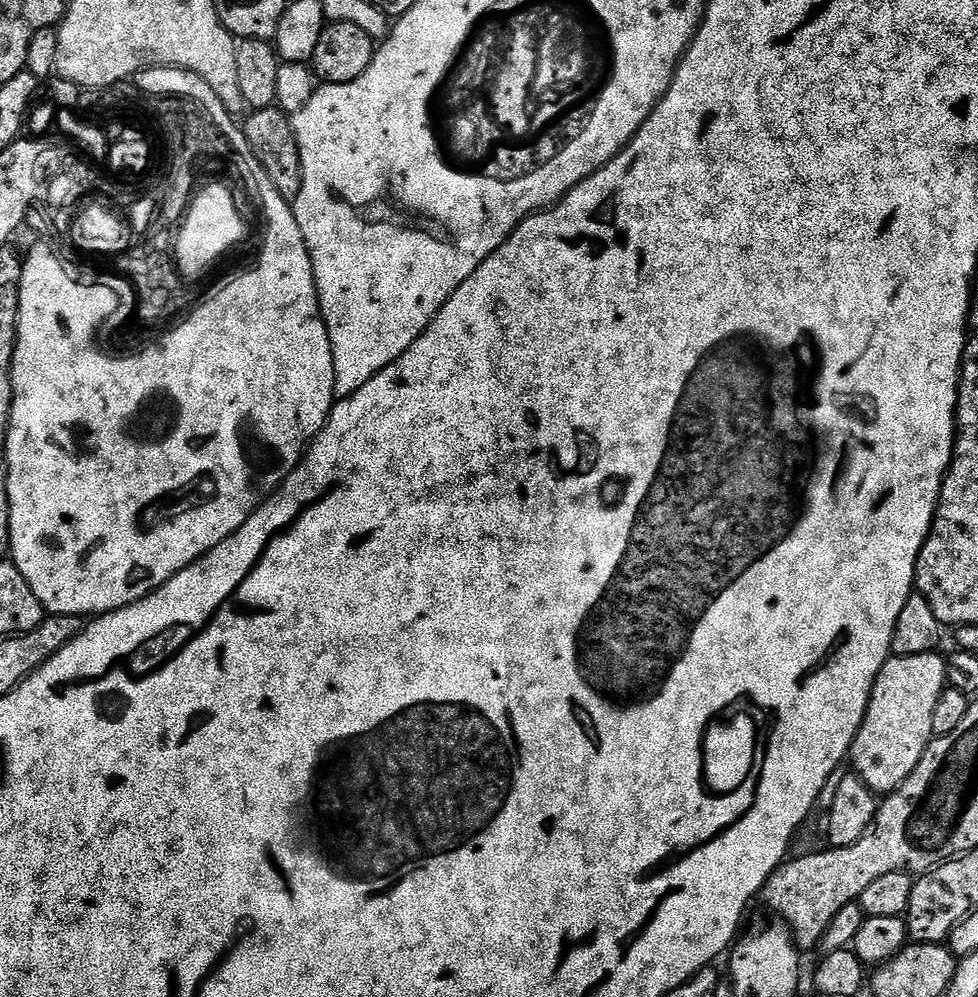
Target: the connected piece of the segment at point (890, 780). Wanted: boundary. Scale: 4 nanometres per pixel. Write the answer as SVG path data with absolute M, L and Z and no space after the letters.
M939 651L913 656L889 655L874 682L864 721L854 738L850 753L850 764L852 760L853 766L856 767L853 768L855 775L860 776L872 792L887 794L898 790L898 786L902 786L902 782L906 782L906 778L914 774L914 766L918 766L922 754L934 739L934 706L938 706L938 698L943 694L948 679L948 665L945 657L940 655Z

